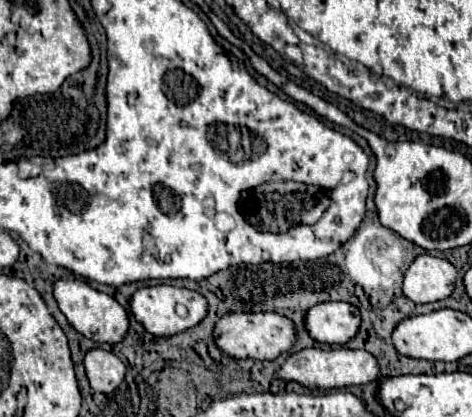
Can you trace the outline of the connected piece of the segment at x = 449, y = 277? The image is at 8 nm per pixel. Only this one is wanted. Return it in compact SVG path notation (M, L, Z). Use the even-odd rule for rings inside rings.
M430 253L418 255L404 273L404 295L416 303L434 303L446 299L456 281L456 269L446 259Z

